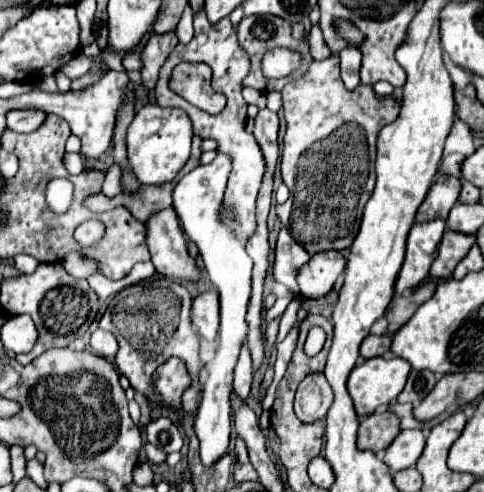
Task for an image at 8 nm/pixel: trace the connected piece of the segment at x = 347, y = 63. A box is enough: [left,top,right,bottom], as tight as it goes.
[337,47,361,89]

